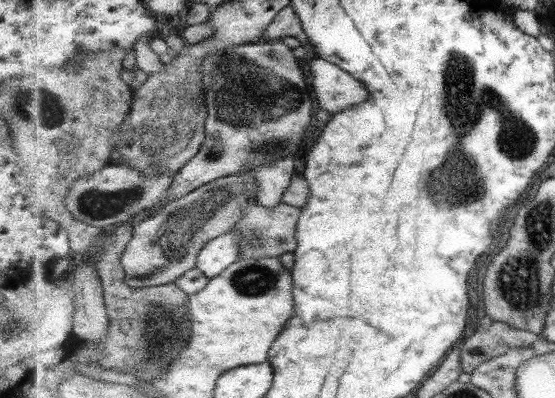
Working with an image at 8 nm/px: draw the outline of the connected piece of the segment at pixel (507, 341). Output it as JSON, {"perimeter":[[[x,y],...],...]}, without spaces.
{"perimeter":[[[496,321],[486,331],[478,331],[461,344],[465,372],[475,373],[481,364],[508,354],[518,346],[533,347],[539,334]]]}

